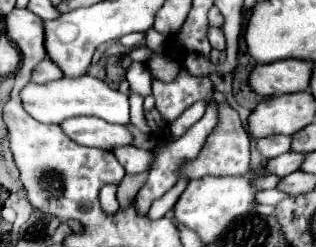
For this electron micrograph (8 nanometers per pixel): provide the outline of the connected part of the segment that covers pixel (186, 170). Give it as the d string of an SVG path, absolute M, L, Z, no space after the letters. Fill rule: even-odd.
M218 102L218 122L216 122L214 130L210 132L210 136L206 138L200 154L196 156L196 170L186 160L178 168L178 178L196 180L202 176L240 176L240 174L246 174L248 162L250 162L250 138L236 114L236 110L230 108L230 104L226 104L226 102Z

